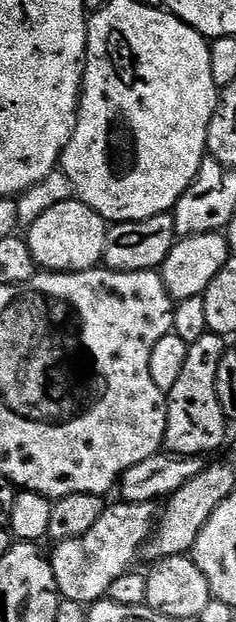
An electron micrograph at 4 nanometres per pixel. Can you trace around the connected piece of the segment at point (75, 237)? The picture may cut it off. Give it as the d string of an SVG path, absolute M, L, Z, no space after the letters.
M71 199L49 208L25 230L24 236L39 270L51 273L79 273L99 268L103 264L107 228L108 223L95 209L82 201Z

